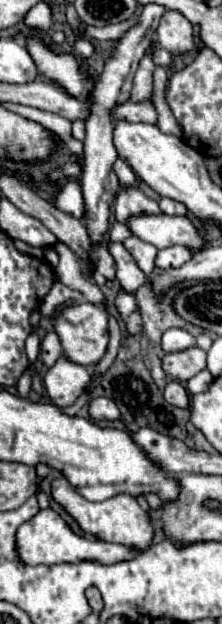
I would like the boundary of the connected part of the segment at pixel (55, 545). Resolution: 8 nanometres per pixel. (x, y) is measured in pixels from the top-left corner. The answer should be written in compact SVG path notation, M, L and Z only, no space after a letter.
M42 509L30 521L22 523L18 527L16 539L18 539L18 555L26 565L56 565L56 563L80 563L80 561L94 561L94 563L109 565L124 561L126 557L138 555L134 549L126 549L124 545L76 535L68 527L68 523L52 509Z

